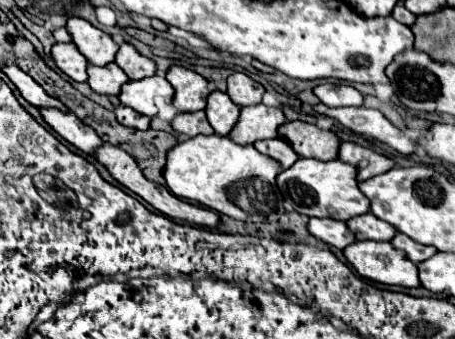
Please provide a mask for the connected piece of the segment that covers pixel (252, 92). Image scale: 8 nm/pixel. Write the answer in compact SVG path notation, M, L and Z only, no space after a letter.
M233 73L227 79L227 95L231 97L231 101L239 107L247 107L247 105L257 105L261 103L261 97L265 93L263 85L259 85L257 81L253 81L249 75L245 73Z

